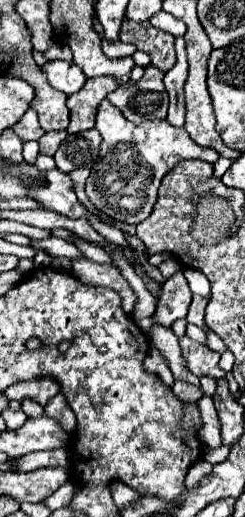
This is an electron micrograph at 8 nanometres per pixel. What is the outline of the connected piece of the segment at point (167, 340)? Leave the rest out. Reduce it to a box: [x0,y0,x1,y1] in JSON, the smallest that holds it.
[147,324,200,386]

